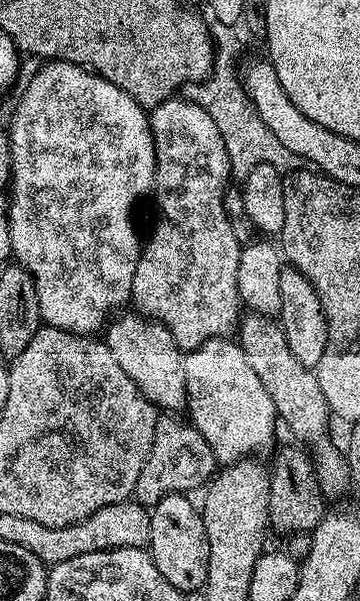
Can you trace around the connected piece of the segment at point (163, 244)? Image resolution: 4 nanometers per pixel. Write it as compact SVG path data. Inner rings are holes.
M173 98L151 109L150 123L154 150L156 151L156 187L154 189L156 221L152 224L152 233L149 236L147 233L146 239L143 241L140 261L134 270L131 303L134 305L135 311L157 320L159 324L164 324L166 330L170 330L174 342L180 349L201 348L203 344L211 340L231 337L237 331L242 317L242 305L238 294L238 262L240 261L242 246L238 242L235 230L232 229L232 222L228 219L228 212L224 208L224 194L230 187L232 163L228 161L226 146L222 142L222 134L218 134L218 126L214 126L214 118L210 118L210 114L206 114L206 110L202 110L202 106L198 106L186 98Z

